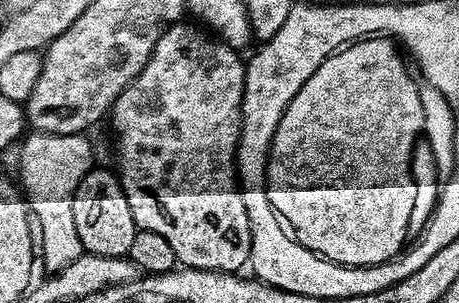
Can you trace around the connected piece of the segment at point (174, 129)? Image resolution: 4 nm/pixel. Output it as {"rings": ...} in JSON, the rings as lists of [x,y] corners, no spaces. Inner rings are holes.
{"rings":[[[187,23],[163,29],[141,74],[115,99],[109,120],[115,123],[115,136],[119,139],[117,175],[136,229],[153,230],[153,234],[166,238],[180,265],[238,273],[248,267],[251,259],[249,214],[245,214],[235,170],[239,126],[243,122],[245,60],[222,40],[200,30],[194,23]]]}

